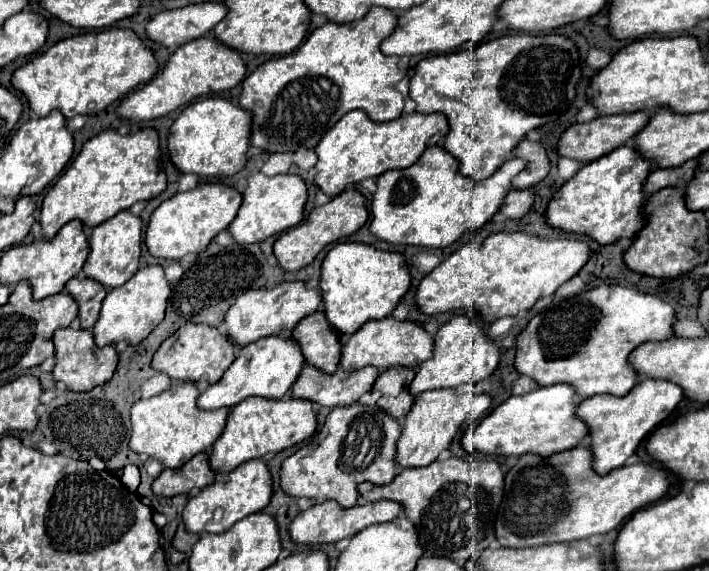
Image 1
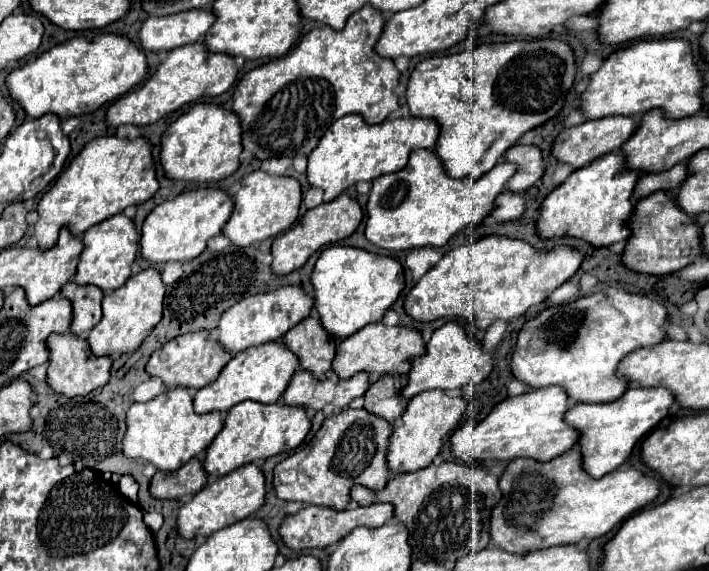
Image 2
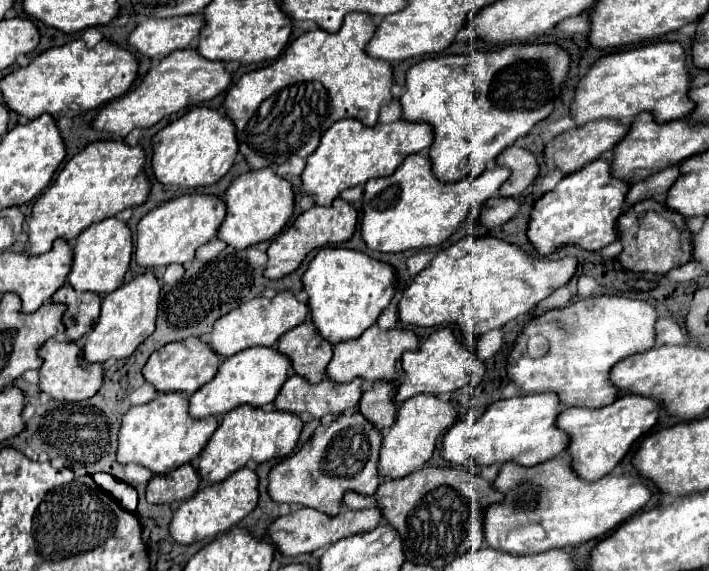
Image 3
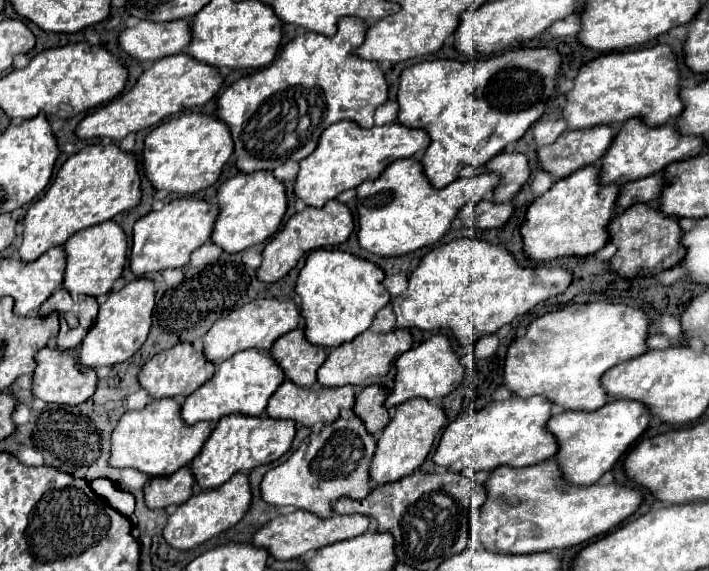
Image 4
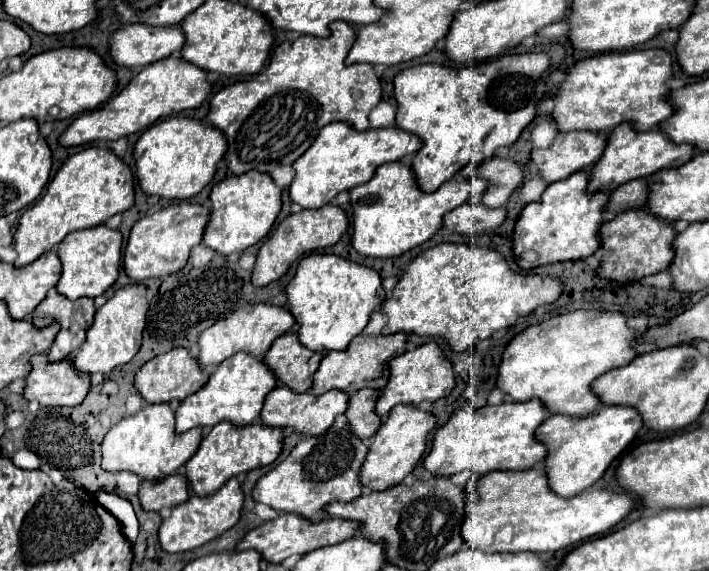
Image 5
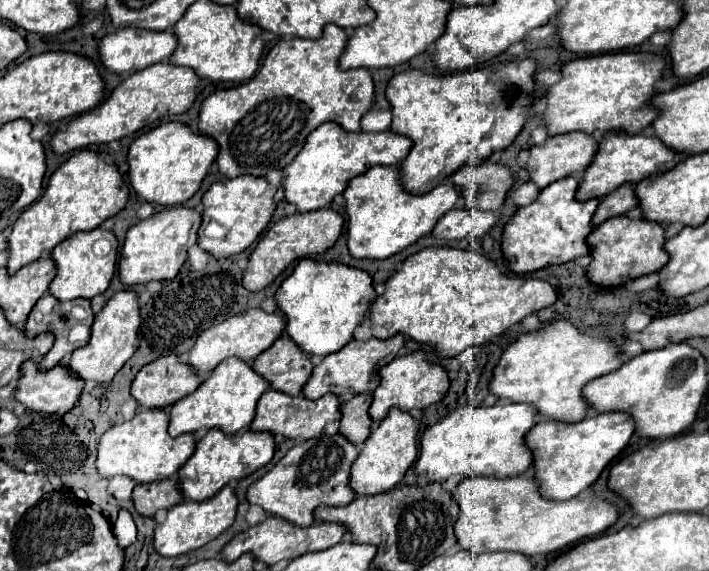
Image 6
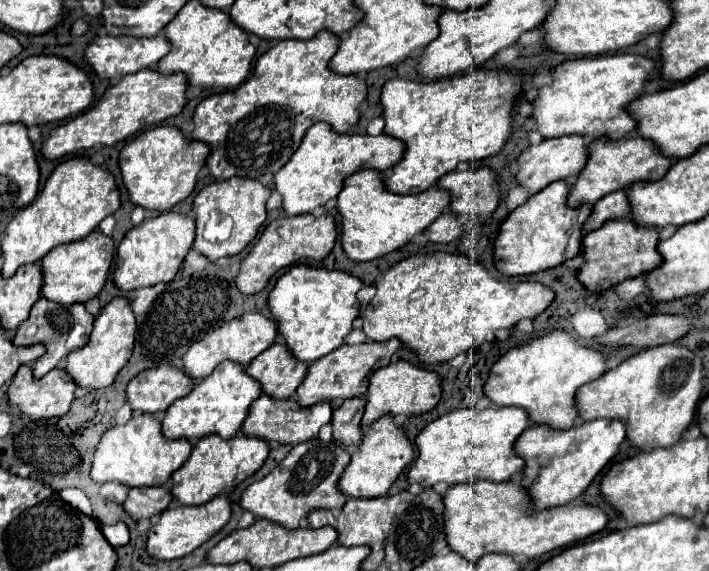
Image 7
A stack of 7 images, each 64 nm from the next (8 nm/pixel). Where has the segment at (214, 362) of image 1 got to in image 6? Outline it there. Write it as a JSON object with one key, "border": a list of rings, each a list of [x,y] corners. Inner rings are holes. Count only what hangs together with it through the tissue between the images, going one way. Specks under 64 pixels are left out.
{"border":[[[170,354],[142,368],[132,380],[130,394],[142,408],[168,408],[194,392],[202,380],[194,370]]]}

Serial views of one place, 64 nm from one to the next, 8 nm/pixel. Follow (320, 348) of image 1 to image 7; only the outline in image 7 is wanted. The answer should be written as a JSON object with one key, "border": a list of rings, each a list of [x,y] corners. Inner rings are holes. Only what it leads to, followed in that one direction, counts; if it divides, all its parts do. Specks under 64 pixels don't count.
{"border":[[[278,342],[254,358],[246,368],[246,374],[260,382],[266,396],[272,400],[284,400],[294,396],[296,388],[306,376],[306,370],[308,364],[290,360],[290,356],[286,356],[286,348],[282,348],[282,342]]]}

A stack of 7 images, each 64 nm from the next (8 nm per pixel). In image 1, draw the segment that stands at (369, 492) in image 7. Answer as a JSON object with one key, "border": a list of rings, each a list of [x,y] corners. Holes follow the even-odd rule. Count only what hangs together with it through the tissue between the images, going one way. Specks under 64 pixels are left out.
{"border":[[[452,388],[422,392],[414,398],[412,410],[404,416],[402,434],[396,442],[396,464],[402,468],[418,468],[432,464],[442,450],[446,450],[462,424],[476,422],[488,410],[492,398],[488,394],[470,396],[456,394]]]}

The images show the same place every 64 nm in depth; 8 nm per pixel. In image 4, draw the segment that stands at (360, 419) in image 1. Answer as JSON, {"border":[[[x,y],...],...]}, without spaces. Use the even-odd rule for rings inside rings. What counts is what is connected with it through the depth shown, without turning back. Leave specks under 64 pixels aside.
{"border":[[[358,418],[336,420],[334,424],[312,432],[308,436],[308,448],[304,458],[298,458],[298,450],[280,466],[266,472],[260,494],[272,506],[294,506],[316,514],[318,518],[328,518],[332,514],[334,500],[346,496],[360,500],[370,492],[370,456],[374,456],[374,438],[362,428]],[[370,448],[370,450],[360,450]],[[272,480],[276,484],[272,484]],[[282,482],[282,484],[278,484]]]}

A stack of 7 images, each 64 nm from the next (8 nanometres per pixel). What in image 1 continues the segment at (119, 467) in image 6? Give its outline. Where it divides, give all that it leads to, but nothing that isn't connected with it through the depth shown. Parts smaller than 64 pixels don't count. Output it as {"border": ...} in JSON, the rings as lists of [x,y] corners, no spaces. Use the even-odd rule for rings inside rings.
{"border":[[[172,384],[166,392],[144,398],[132,404],[130,408],[130,450],[154,458],[164,464],[164,468],[180,468],[186,464],[192,456],[200,452],[210,452],[214,440],[222,434],[228,418],[228,410],[216,410],[216,412],[202,412],[196,406],[200,392],[196,384]]]}

